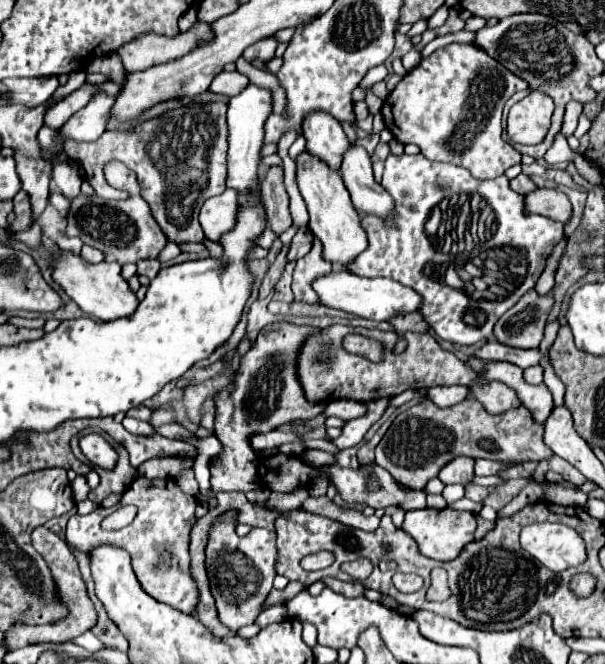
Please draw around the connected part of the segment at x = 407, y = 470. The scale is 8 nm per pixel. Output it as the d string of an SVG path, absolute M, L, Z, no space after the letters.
M430 398L396 416L380 444L376 446L376 464L386 468L394 480L410 490L424 490L426 482L438 476L440 468L456 456L490 458L504 462L550 460L554 452L543 440L544 425L536 424L526 408L514 408L506 414L488 414L484 406L466 398L458 406L438 408Z

